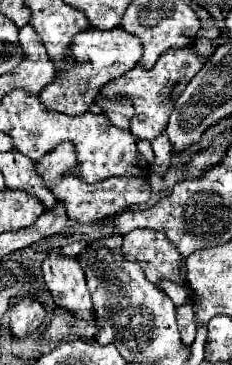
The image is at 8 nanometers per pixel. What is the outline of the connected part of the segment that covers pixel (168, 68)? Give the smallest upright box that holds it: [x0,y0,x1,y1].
[103,47,207,141]

